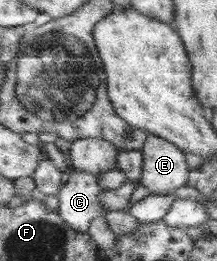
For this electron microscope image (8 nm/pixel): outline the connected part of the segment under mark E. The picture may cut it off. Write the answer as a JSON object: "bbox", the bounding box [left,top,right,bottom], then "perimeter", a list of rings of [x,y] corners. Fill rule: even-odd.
{"bbox":[141,134,191,195],"perimeter":[[[150,134],[141,151],[144,153],[141,181],[151,194],[175,195],[176,189],[188,185],[191,170],[186,153],[172,141]]]}

